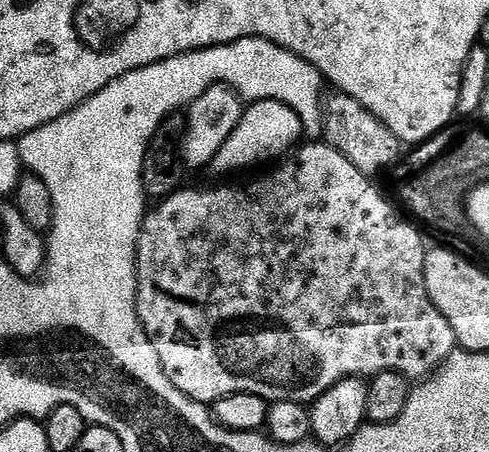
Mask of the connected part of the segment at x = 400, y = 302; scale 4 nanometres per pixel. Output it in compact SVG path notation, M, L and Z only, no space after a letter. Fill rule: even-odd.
M320 140L313 141L308 145L312 146L301 145L299 147L299 150L301 149L300 154L293 153L291 156L285 157L279 164L273 165L269 169L273 170L265 178L252 178L249 182L242 183L241 186L208 186L205 190L181 188L175 190L168 198L163 199L157 205L160 206L157 210L149 209L145 213L144 223L140 226L140 239L136 245L136 310L140 313L140 323L144 326L144 331L148 333L148 338L154 344L154 352L158 352L158 360L162 360L162 368L166 372L166 376L170 376L174 388L178 388L178 392L186 392L186 396L190 396L190 400L215 404L218 399L226 396L249 394L250 396L262 396L270 404L278 400L294 400L295 402L311 404L318 400L318 396L322 396L330 388L334 388L334 384L347 378L371 380L374 375L384 372L396 372L409 380L430 378L458 348L454 328L450 328L450 320L446 320L446 316L442 316L442 312L438 312L434 300L430 300L430 292L426 292L426 276L424 275L426 245L424 246L423 236L415 230L417 227L399 209L396 211L384 199L383 192L376 187L377 183L373 179L367 178L362 172L358 172L358 168L354 168L354 164L350 160L346 160L346 156L342 156L342 152L330 148Z

